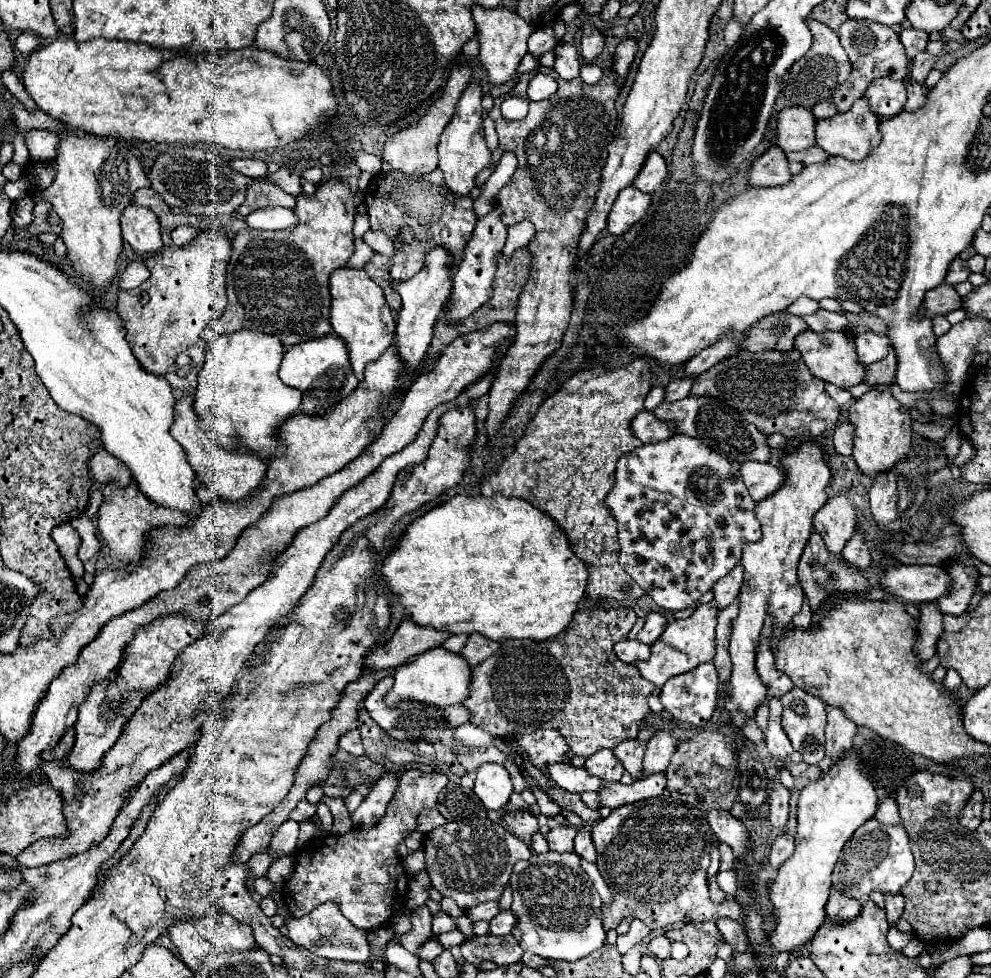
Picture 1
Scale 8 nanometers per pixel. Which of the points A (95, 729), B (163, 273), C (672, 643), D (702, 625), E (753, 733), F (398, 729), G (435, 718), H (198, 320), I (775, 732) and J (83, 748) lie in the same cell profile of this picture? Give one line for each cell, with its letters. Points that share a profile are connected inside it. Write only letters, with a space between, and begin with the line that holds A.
A J
B H
C D
E
F G
I

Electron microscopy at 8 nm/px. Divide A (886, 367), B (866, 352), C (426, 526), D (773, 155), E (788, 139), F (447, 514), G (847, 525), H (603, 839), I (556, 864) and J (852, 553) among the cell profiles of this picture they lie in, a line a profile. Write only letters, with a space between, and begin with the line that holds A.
A
B
C F
D
E
G
H
I
J

